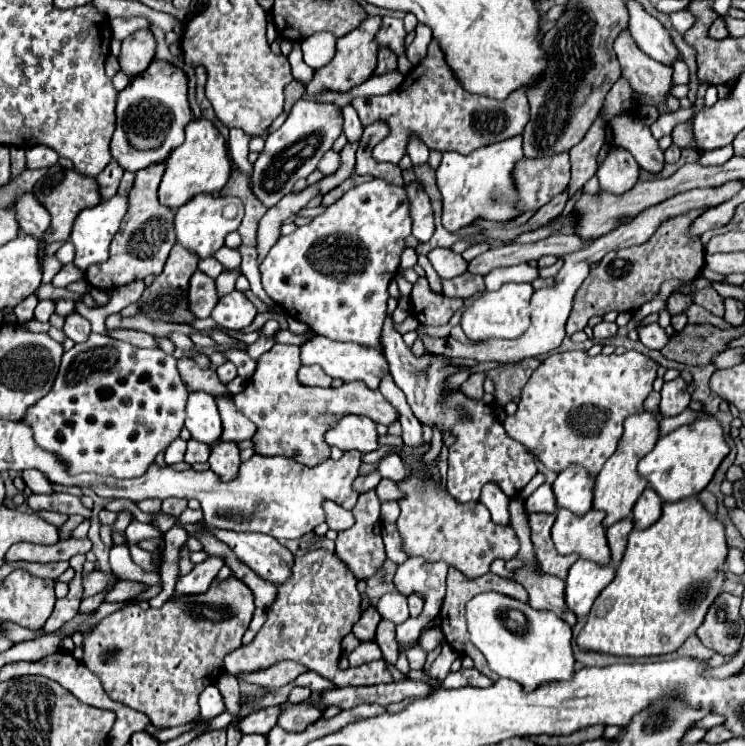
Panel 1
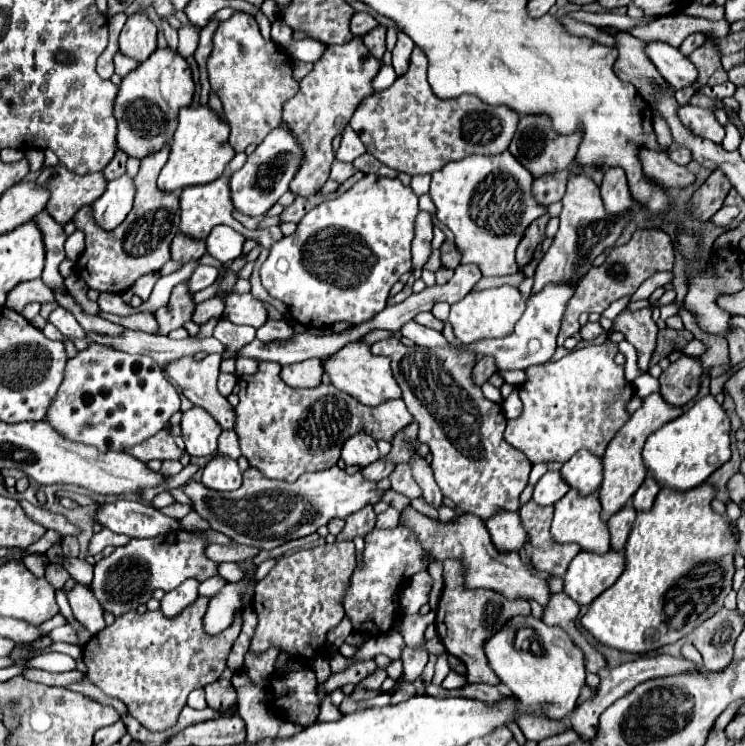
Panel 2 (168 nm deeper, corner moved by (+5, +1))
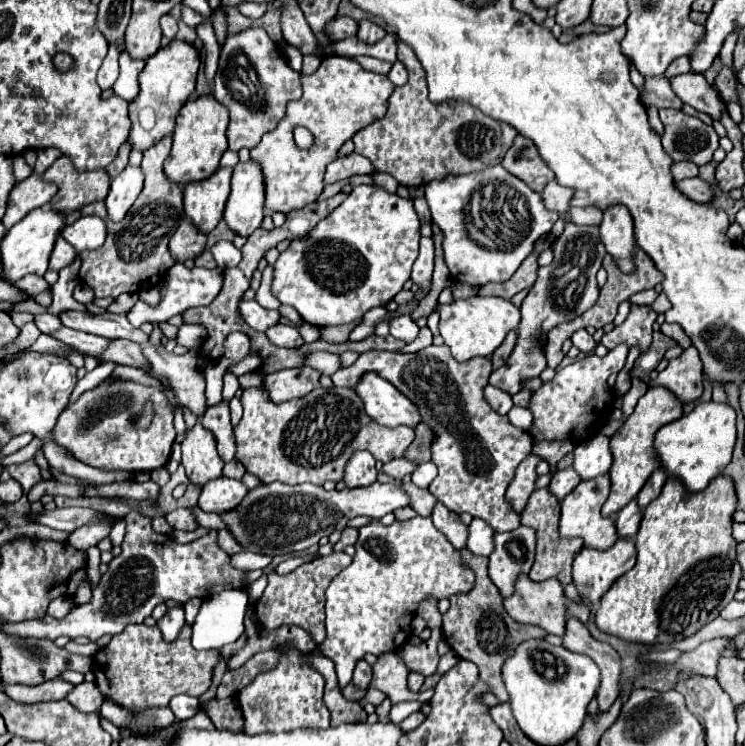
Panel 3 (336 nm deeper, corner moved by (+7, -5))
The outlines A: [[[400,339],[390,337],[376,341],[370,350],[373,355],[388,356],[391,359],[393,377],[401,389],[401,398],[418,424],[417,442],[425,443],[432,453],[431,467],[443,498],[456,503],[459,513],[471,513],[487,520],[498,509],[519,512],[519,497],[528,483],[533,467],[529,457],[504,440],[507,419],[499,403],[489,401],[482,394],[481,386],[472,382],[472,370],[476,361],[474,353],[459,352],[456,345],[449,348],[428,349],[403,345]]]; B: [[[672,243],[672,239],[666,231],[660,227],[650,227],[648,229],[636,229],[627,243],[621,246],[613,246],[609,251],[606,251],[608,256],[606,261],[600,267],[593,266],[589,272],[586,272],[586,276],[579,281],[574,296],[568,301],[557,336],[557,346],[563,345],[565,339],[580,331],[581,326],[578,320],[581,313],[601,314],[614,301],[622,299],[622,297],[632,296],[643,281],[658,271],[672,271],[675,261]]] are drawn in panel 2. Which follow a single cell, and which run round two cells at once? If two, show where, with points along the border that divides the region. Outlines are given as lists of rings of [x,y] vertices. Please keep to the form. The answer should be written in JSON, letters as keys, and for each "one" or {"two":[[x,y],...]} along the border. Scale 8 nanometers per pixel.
{"A":"one","B":"one"}

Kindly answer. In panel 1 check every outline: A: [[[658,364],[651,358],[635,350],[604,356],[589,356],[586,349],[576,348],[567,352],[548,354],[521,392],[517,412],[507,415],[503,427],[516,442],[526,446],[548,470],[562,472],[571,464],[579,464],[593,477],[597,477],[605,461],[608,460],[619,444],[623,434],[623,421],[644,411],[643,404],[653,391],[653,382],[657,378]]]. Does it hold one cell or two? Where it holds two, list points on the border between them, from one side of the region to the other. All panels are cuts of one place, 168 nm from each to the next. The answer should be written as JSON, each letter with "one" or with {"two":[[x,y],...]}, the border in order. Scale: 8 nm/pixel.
{"A":"one"}

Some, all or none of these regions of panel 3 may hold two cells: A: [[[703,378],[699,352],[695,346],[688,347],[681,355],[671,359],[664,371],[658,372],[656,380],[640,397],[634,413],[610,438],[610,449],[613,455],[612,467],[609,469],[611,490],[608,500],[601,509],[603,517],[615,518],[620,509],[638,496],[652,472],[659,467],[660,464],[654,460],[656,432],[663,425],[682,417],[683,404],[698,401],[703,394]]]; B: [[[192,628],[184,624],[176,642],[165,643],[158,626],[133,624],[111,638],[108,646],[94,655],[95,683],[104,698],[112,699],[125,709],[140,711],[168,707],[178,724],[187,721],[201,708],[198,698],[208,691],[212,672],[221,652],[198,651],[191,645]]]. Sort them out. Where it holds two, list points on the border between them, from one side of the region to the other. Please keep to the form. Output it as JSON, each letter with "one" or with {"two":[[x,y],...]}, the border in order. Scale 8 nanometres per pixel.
{"A":{"two":[[652,383],[665,386],[682,404]]},"B":{"two":[[197,698],[189,694],[175,694],[168,701],[168,706]]}}

